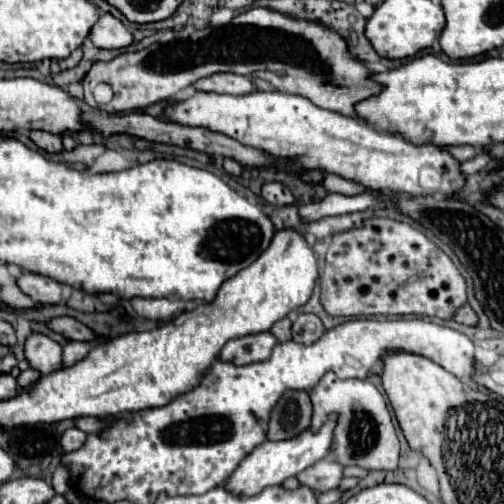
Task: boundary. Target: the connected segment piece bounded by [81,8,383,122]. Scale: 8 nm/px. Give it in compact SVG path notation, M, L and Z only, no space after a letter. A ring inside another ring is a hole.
M249 8L227 26L203 28L171 44L153 44L133 54L121 54L109 62L95 62L81 84L87 106L109 114L121 114L145 110L161 100L169 100L179 90L217 72L267 80L279 92L301 94L319 108L343 116L357 116L359 122L363 122L363 118L355 114L355 106L383 90L383 86L371 78L373 72L363 60L349 52L341 34L317 20L303 20L269 8ZM99 82L107 82L113 88L113 100L107 104L97 104L93 100L93 88Z

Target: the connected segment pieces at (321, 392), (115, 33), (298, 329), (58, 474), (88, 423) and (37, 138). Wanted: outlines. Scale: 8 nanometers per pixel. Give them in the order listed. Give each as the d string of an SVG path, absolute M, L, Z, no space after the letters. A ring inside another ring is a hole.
M329 372L313 388L311 402L313 402L313 422L311 422L313 432L317 432L321 424L329 420L331 414L337 416L337 424L333 430L333 444L331 444L331 454L335 456L337 464L345 468L361 466L367 470L395 470L397 468L399 438L395 434L395 426L387 410L385 398L371 382L357 380L357 378L341 380L333 372Z
M103 14L89 38L97 48L125 48L133 44L133 34L113 14Z
M299 314L291 326L291 332L293 332L293 342L313 344L317 338L321 338L321 334L325 332L325 326L315 314Z
M59 466L53 474L53 480L51 480L51 486L55 490L55 494L65 494L67 488L69 488L69 472L65 470L65 466Z
M77 418L75 424L77 424L77 428L85 430L85 432L97 434L101 430L101 426L105 424L105 420L97 420L97 418Z
M33 130L33 132L31 132L31 140L33 140L43 152L49 152L49 154L59 154L59 152L63 150L61 136L59 136L59 134L51 134L51 132L43 132L43 130Z

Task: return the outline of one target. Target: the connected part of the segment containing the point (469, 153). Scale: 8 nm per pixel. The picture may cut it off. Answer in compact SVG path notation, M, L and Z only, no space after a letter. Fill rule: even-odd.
M449 146L449 148L445 148L455 160L459 160L459 162L463 162L463 160L471 160L477 152L475 152L475 148L473 146Z

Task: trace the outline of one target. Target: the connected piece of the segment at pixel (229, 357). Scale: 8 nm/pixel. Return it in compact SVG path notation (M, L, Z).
M269 332L241 336L241 338L229 340L223 346L223 350L219 352L217 360L231 362L231 364L237 364L237 366L263 362L265 358L269 358L275 344L277 344L277 340Z

